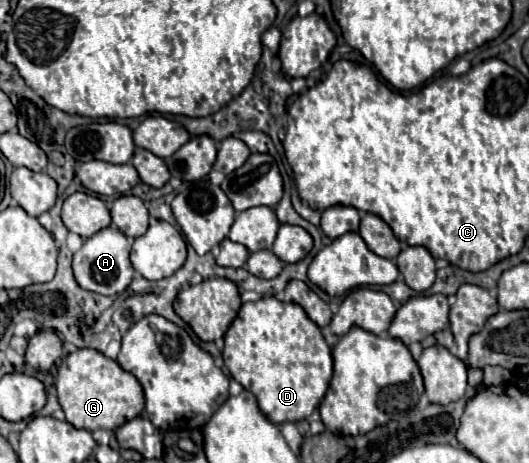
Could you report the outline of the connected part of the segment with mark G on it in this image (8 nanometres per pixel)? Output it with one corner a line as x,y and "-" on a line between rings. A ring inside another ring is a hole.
80,348
68,354
58,366
56,390
66,420
84,430
116,430
144,410
144,392
134,374
122,370
116,360
106,358
92,348

